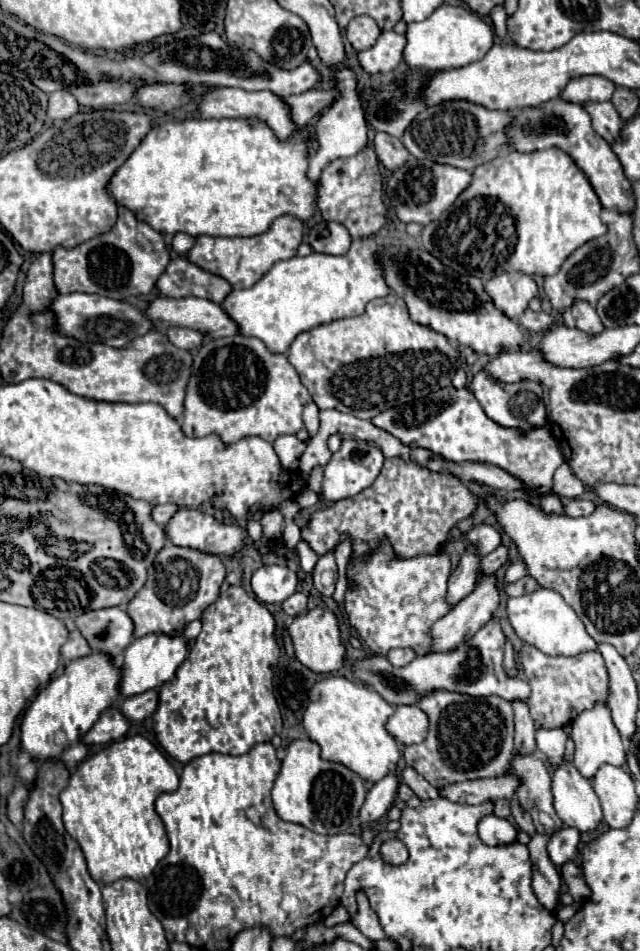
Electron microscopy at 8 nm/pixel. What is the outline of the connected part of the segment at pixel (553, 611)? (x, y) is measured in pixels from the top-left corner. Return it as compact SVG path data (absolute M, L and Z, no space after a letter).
M541 588L531 596L509 597L507 614L517 636L549 656L577 656L597 650L597 642L587 634L583 620L555 590Z

